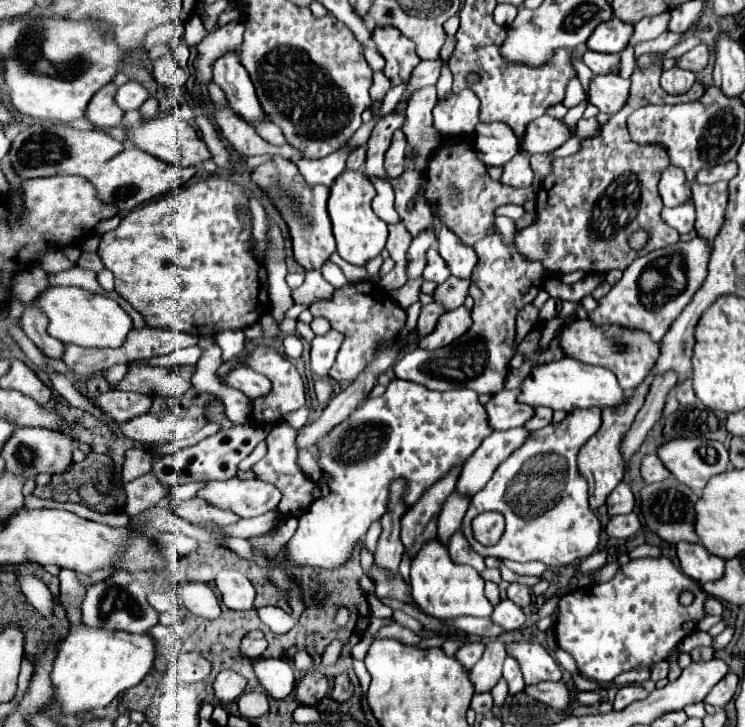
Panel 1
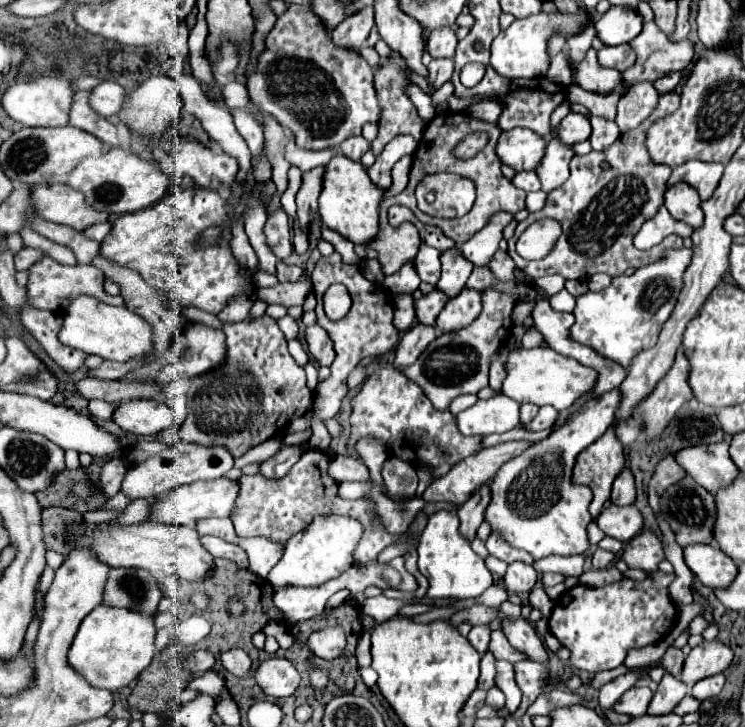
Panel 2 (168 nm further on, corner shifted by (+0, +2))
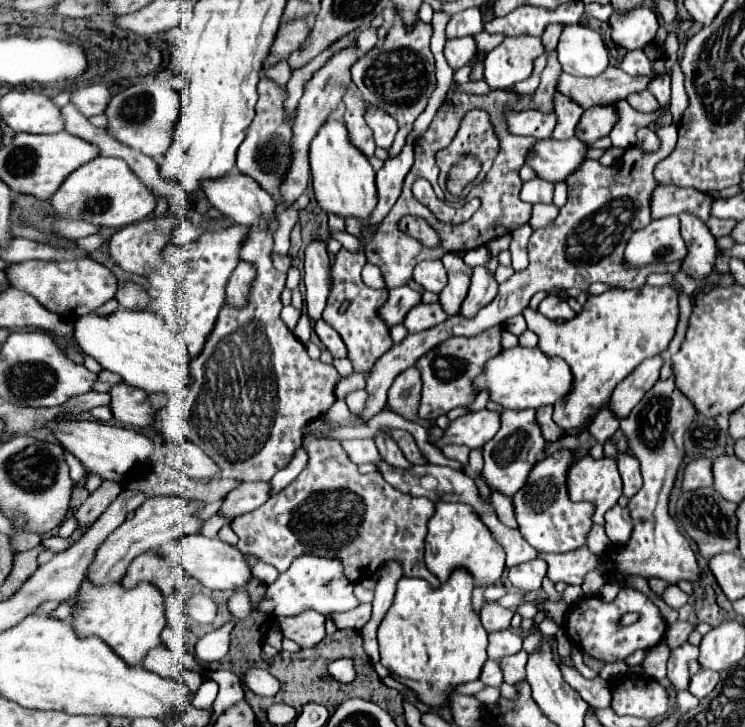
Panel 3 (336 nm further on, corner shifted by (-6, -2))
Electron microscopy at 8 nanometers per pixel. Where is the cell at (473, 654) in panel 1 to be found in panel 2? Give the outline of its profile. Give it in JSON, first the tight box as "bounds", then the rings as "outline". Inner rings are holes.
{"bounds":[468,625,490,655],"outline":[[[474,625],[472,631],[468,633],[468,639],[478,649],[478,653],[484,655],[488,649],[488,643],[490,643],[490,627],[488,625]]]}

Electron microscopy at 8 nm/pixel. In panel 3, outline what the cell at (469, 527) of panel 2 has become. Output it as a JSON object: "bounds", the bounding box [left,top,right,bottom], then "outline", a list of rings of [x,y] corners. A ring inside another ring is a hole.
{"bounds":[482,409,544,495],"outline":[[[524,409],[524,411],[504,411],[502,413],[502,427],[500,433],[496,433],[484,447],[484,469],[482,477],[486,479],[486,485],[492,491],[498,491],[502,495],[514,495],[526,481],[532,465],[536,463],[538,455],[544,451],[544,437],[540,433],[540,427],[536,423],[534,411]]]}

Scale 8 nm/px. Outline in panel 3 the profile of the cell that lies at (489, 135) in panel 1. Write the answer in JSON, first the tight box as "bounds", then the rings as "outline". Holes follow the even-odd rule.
{"bounds":[528,137,586,181],"outline":[[[576,137],[566,139],[566,141],[556,141],[556,139],[536,141],[532,153],[528,153],[528,165],[532,165],[532,169],[536,171],[536,175],[540,179],[564,181],[584,161],[584,153],[586,153],[586,145],[582,141],[578,141]]]}

